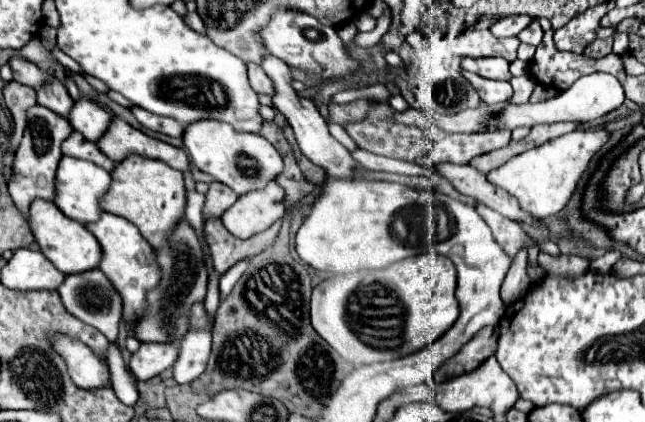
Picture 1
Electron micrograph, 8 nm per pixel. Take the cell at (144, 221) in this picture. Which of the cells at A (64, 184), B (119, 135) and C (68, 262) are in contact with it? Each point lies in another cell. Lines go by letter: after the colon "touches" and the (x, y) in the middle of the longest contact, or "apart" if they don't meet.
A: touches (104, 192)
B: touches (151, 158)
C: apart

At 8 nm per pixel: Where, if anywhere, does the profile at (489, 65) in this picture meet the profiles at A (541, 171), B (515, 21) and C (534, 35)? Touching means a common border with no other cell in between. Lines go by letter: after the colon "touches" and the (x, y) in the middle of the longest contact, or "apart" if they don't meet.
A: apart
B: apart
C: apart

